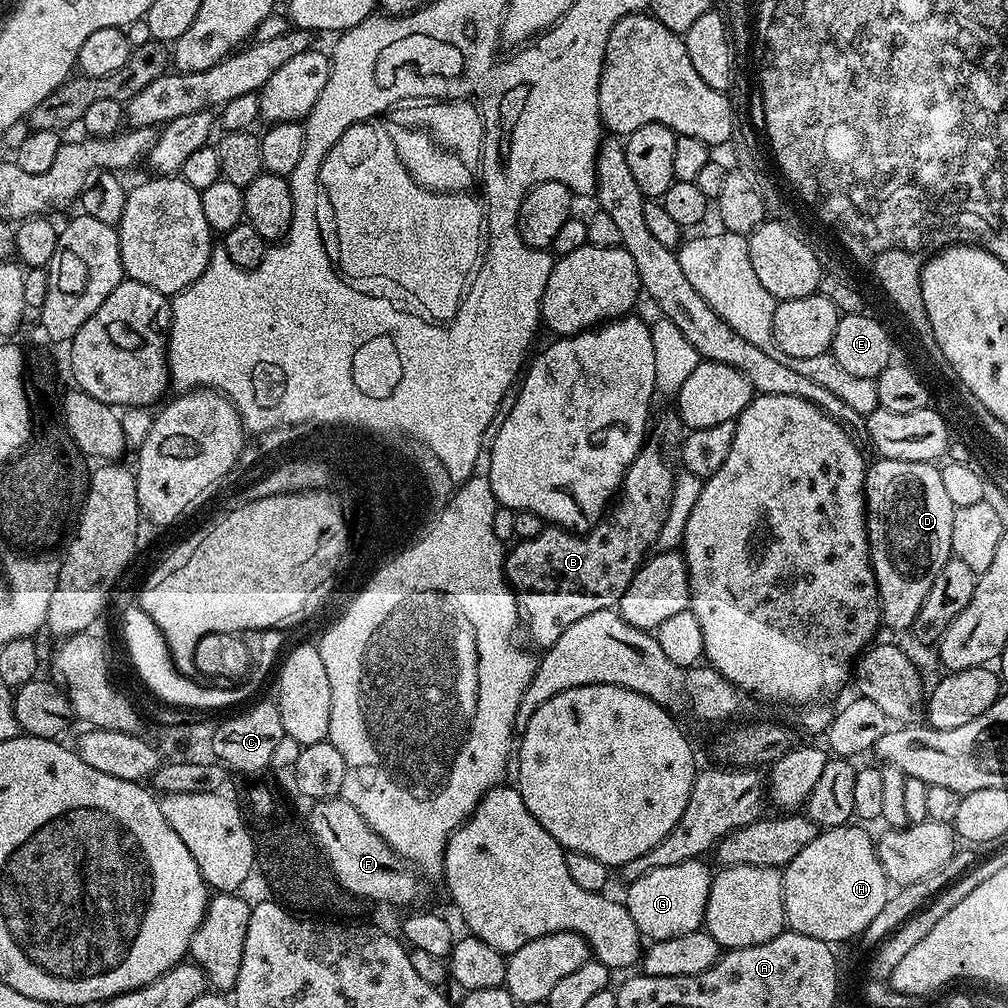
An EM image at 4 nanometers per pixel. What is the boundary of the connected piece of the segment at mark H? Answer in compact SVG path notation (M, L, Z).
M852 827L817 831L814 842L810 842L810 846L802 846L798 858L784 865L784 919L791 931L839 946L843 940L855 941L859 938L886 904L890 882L882 870L882 862L878 862L873 837L868 837L860 828Z

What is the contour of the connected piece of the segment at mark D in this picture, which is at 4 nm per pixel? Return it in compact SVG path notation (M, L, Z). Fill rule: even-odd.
M885 460L869 463L864 473L864 502L868 509L868 549L872 559L874 578L880 599L880 619L892 628L911 629L930 585L938 578L938 570L946 566L953 555L952 527L954 509L950 497L942 487L942 474L935 463L906 462L905 460Z

